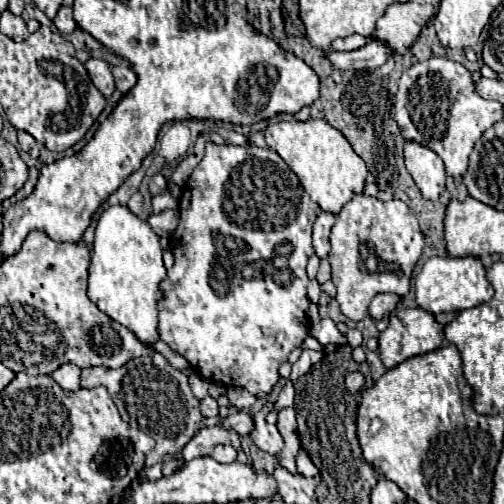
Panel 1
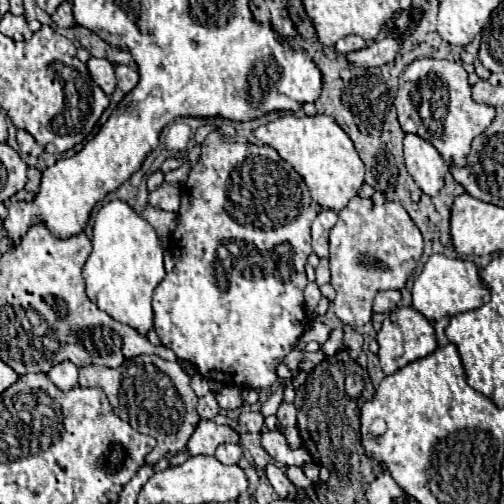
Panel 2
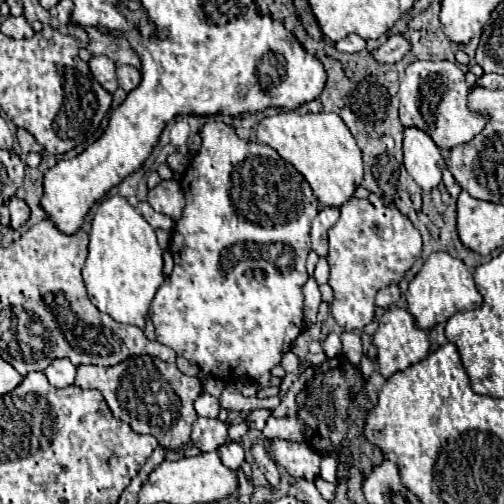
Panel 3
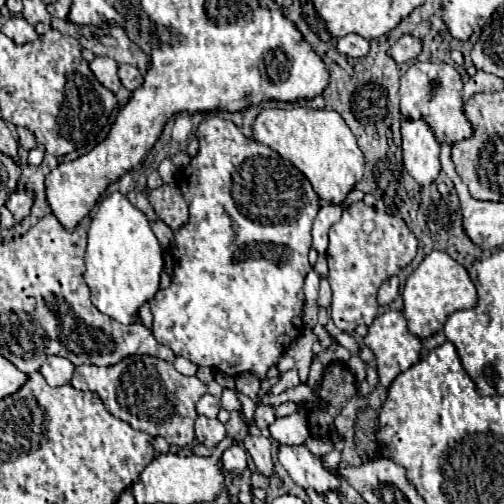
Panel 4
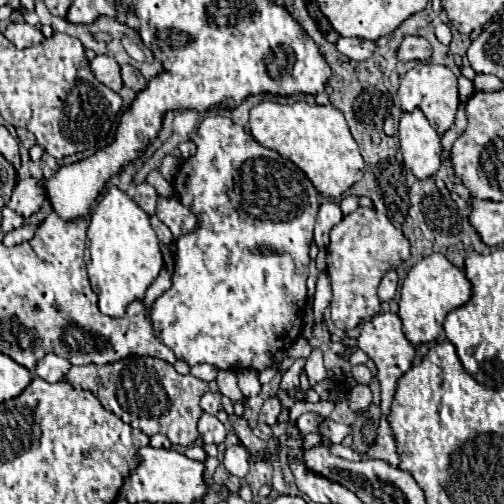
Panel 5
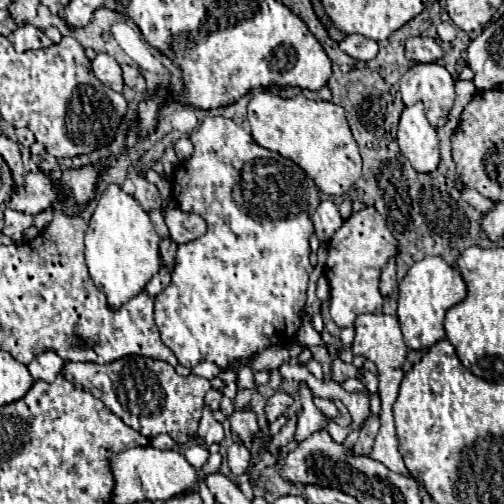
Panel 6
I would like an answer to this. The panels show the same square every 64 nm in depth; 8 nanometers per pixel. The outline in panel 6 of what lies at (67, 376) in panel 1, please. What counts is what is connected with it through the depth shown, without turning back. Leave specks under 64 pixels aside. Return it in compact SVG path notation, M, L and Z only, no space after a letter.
M42 352L40 356L36 356L30 364L28 364L28 372L32 374L34 380L44 380L44 382L52 382L58 374L60 368L64 366L64 360L60 356L56 356L56 352Z

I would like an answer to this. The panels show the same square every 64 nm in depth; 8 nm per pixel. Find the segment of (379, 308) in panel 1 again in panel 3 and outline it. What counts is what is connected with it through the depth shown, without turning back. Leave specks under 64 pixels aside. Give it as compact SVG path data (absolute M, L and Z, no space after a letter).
M390 284L390 286L382 288L382 290L376 294L376 306L388 308L388 306L392 306L398 298L400 298L400 288L398 288L398 284Z

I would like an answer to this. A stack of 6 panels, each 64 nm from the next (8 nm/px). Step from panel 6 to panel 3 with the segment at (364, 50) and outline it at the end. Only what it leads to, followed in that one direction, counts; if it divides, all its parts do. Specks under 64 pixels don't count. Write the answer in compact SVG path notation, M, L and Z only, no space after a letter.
M348 34L346 38L338 40L336 42L336 50L338 52L348 52L348 54L354 54L354 52L362 52L366 48L366 40L356 36L356 34Z

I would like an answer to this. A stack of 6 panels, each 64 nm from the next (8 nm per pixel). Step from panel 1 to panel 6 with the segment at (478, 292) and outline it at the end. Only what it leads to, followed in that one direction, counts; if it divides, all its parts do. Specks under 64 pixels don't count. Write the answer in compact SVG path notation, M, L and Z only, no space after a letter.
M428 256L416 262L398 286L398 320L402 326L404 342L410 350L426 350L446 336L444 314L466 296L466 284L460 272L438 256Z

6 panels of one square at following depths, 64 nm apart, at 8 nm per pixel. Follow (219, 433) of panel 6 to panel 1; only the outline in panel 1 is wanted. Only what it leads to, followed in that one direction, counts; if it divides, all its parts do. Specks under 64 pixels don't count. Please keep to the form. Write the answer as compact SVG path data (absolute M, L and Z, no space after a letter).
M216 424L216 426L202 426L198 430L198 434L182 450L182 458L184 458L184 462L188 462L188 460L198 458L198 456L210 456L214 446L218 446L218 444L234 446L238 450L237 461L247 464L247 456L240 448L240 436L236 432L220 426L220 424Z

